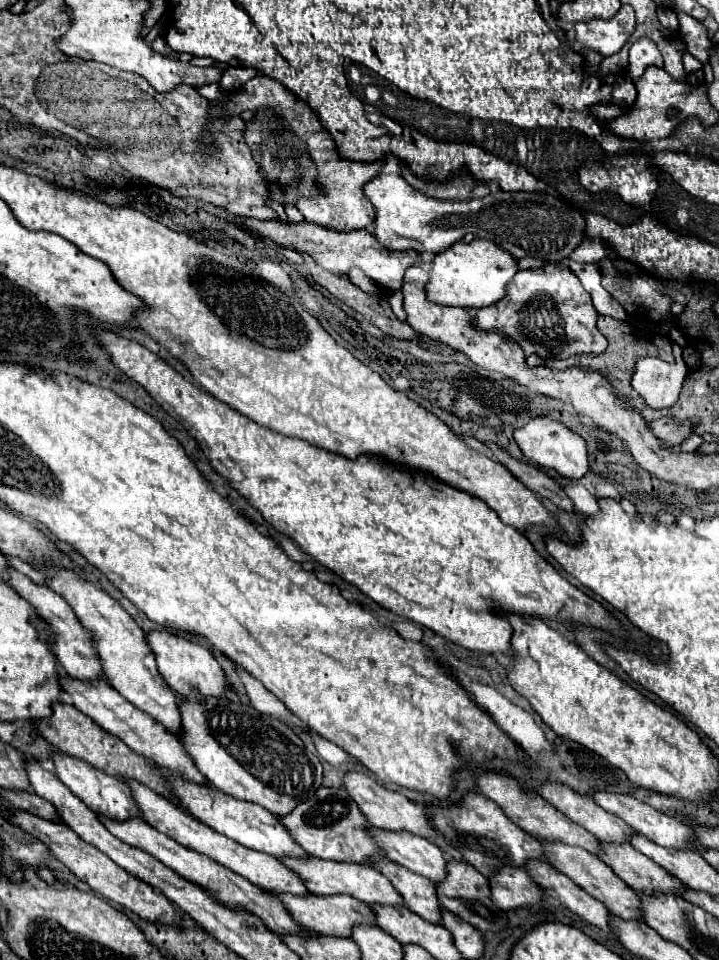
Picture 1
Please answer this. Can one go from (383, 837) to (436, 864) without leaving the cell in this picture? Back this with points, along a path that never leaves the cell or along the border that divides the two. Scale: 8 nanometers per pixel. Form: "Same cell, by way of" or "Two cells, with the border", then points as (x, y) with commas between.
Same cell, by way of (419, 847)

